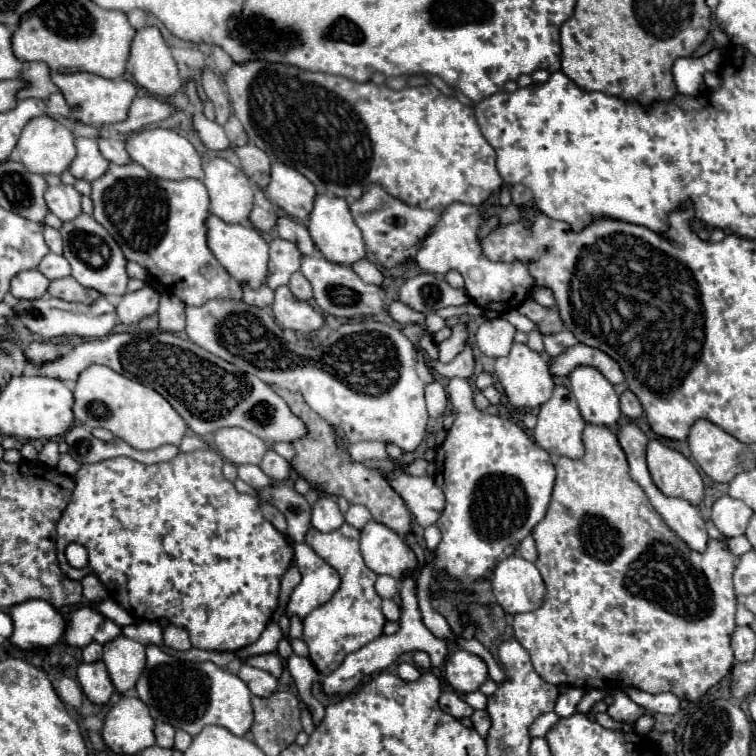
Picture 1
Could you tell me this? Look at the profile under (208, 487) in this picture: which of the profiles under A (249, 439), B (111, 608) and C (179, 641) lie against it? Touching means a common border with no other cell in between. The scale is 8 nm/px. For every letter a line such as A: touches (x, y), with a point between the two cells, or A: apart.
A: touches (218, 452)
B: touches (122, 607)
C: touches (185, 629)

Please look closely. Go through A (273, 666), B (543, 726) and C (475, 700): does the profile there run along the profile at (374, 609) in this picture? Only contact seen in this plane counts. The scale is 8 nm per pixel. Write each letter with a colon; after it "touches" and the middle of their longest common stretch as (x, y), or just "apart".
A: apart
B: apart
C: apart

